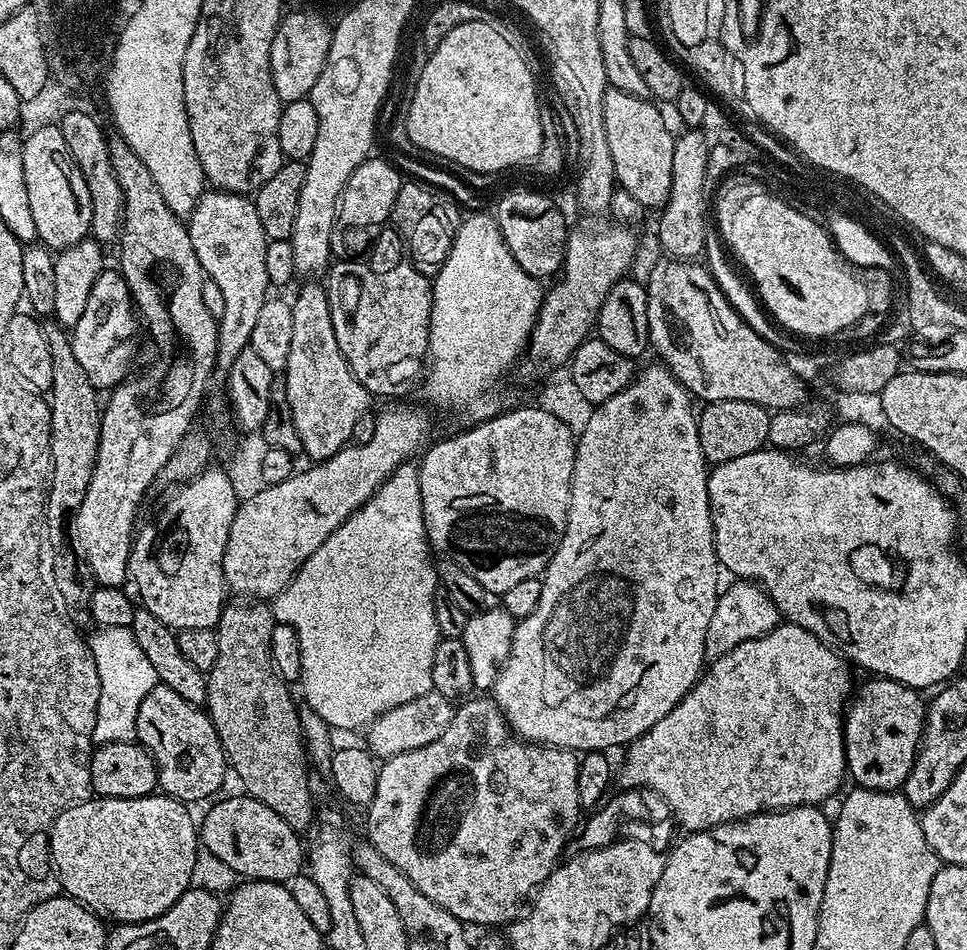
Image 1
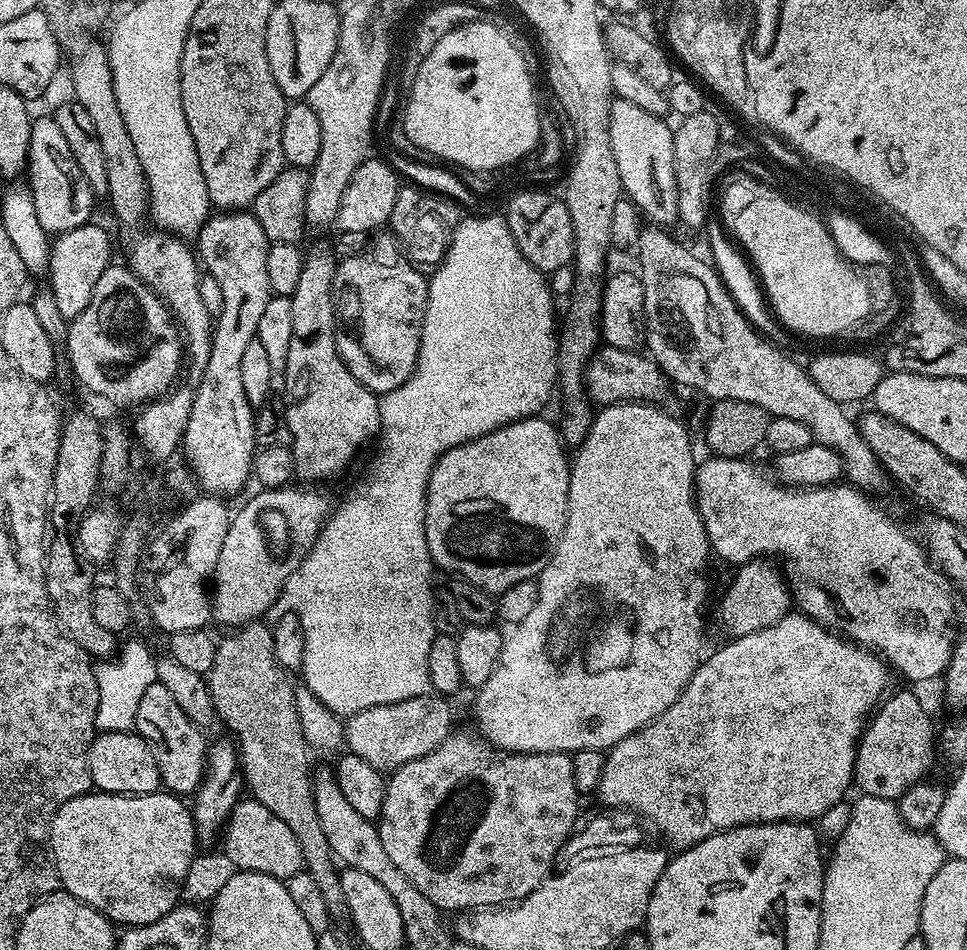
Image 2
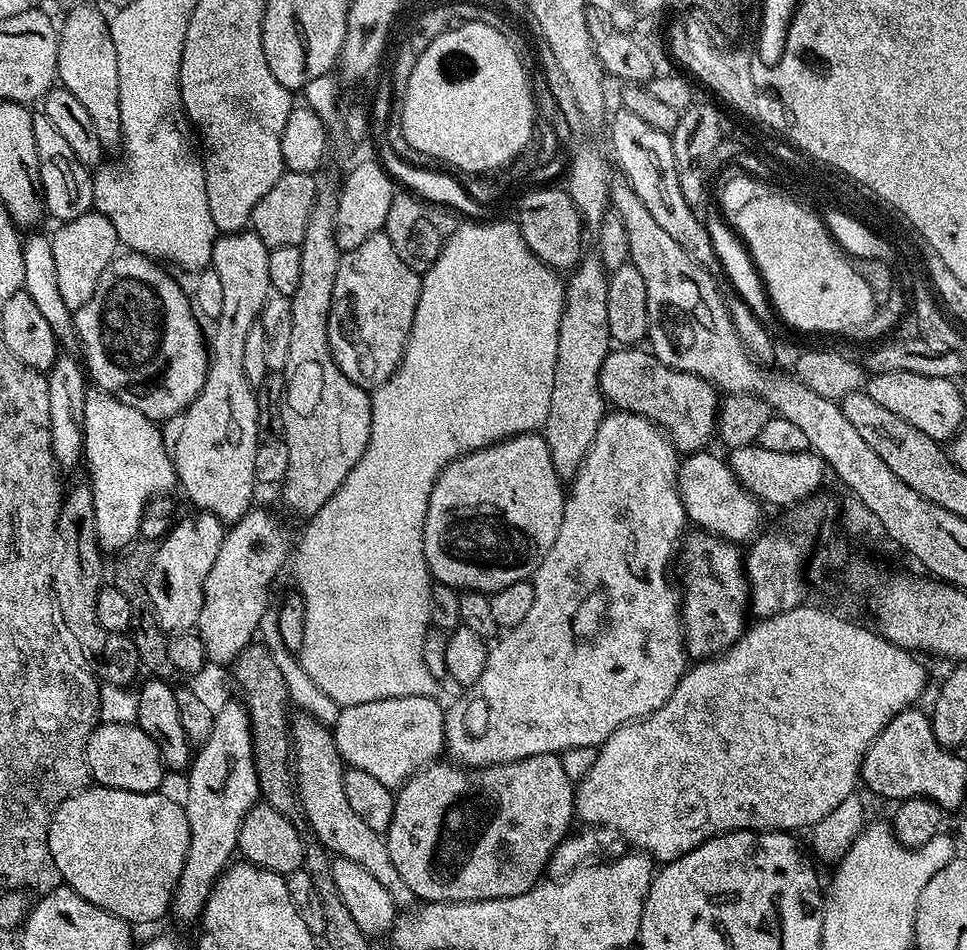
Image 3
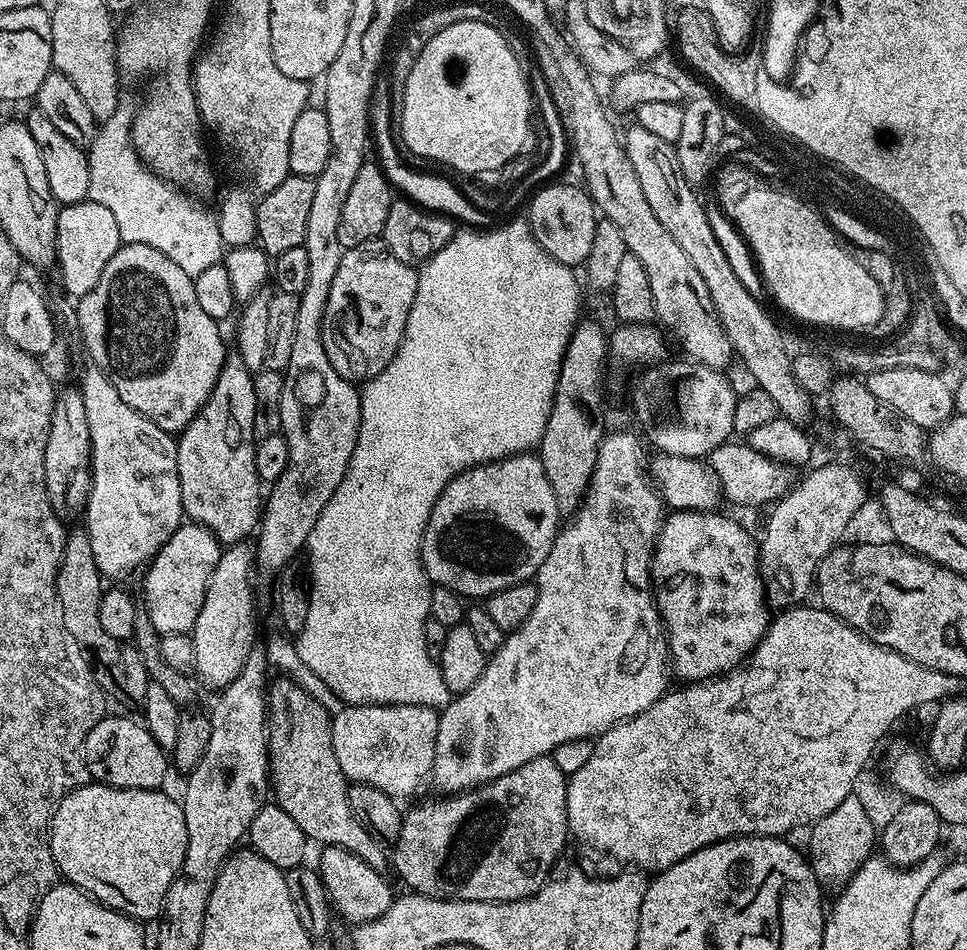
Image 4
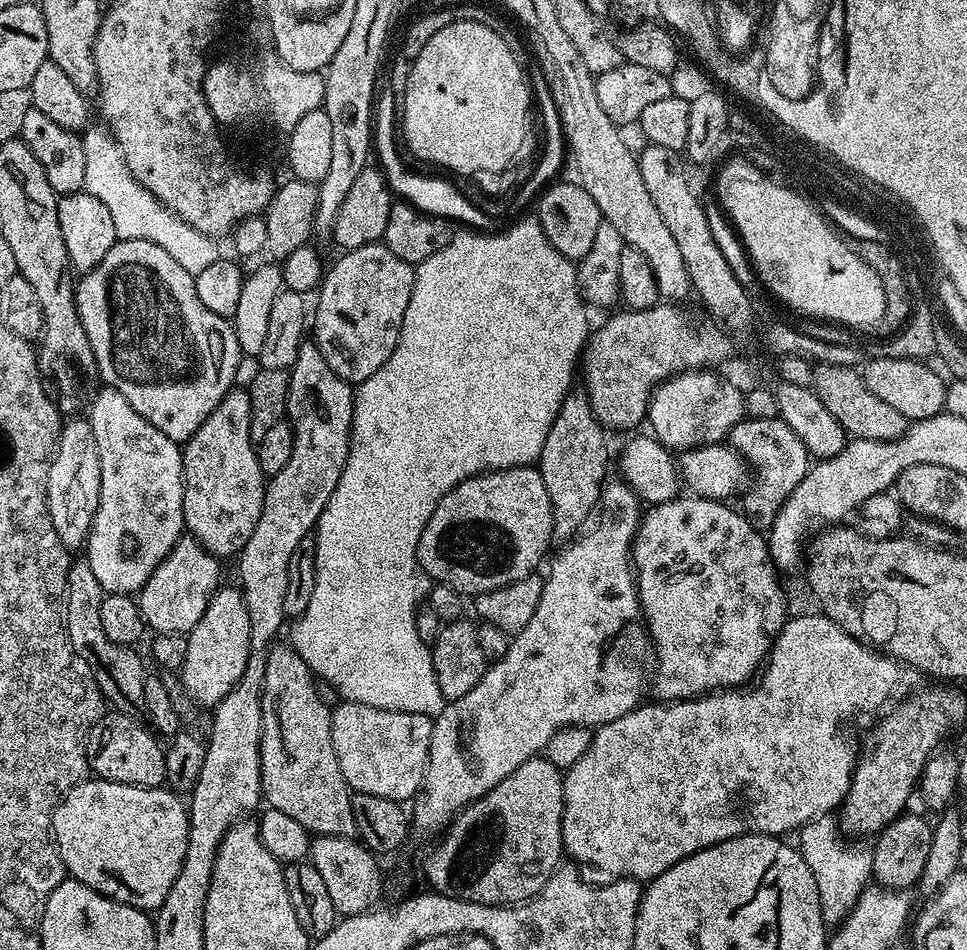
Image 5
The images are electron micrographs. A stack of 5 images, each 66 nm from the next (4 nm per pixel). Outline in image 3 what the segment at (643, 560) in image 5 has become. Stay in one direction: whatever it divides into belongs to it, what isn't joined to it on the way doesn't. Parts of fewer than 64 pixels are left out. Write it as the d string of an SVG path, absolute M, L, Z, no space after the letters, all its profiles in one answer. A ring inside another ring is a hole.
M692 530L687 533L678 560L684 563L684 588L682 584L684 646L693 661L699 662L713 656L719 656L720 653L731 648L744 635L746 631L744 615L747 617L750 612L748 606L748 577L744 575L745 559L745 553L739 543L723 540L720 536L715 536L703 530Z

